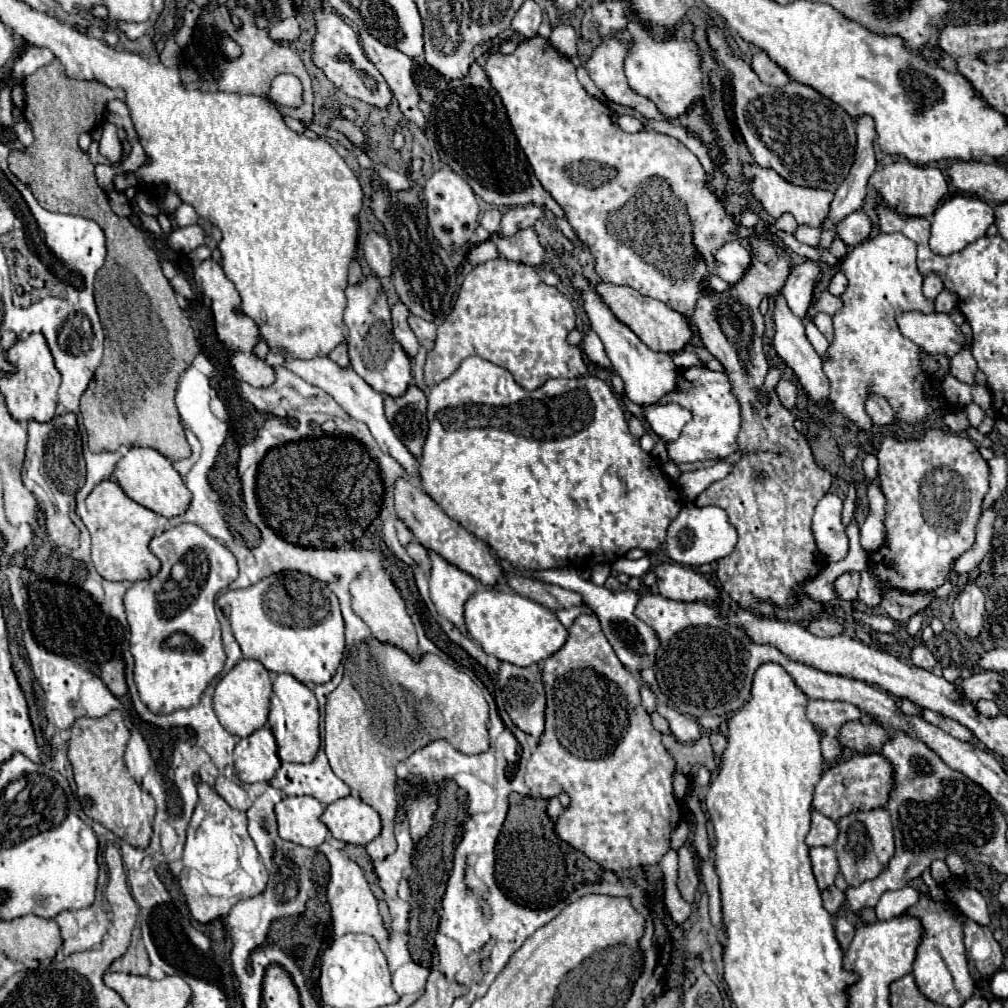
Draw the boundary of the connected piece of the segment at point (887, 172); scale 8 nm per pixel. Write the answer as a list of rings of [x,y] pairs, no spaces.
[[[893,162],[877,168],[871,178],[869,186],[877,192],[877,196],[895,212],[905,216],[923,216],[929,218],[937,210],[937,204],[947,194],[947,178],[939,168],[933,166],[915,166],[911,162]]]

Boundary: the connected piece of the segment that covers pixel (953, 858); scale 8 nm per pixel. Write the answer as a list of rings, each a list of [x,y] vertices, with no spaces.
[[[953,853],[948,855],[945,862],[952,874],[961,876],[966,873],[965,863],[958,854]]]

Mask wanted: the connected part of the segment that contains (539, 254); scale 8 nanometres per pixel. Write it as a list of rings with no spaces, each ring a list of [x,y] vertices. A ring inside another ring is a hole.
[[[525,228],[525,230],[517,232],[517,236],[511,236],[509,240],[501,240],[499,236],[491,236],[491,240],[495,242],[499,256],[505,260],[527,264],[527,266],[545,264],[547,252],[539,244],[533,228]]]

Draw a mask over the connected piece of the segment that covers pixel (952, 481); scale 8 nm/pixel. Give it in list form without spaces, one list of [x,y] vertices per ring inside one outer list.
[[[931,428],[923,434],[921,442],[903,442],[893,436],[885,436],[879,448],[879,480],[887,498],[887,540],[869,558],[869,566],[877,572],[883,588],[897,588],[905,594],[917,590],[939,588],[939,576],[949,574],[949,566],[975,544],[977,522],[981,518],[981,504],[989,490],[989,466],[979,454],[975,442],[967,436],[951,434],[939,428]]]

